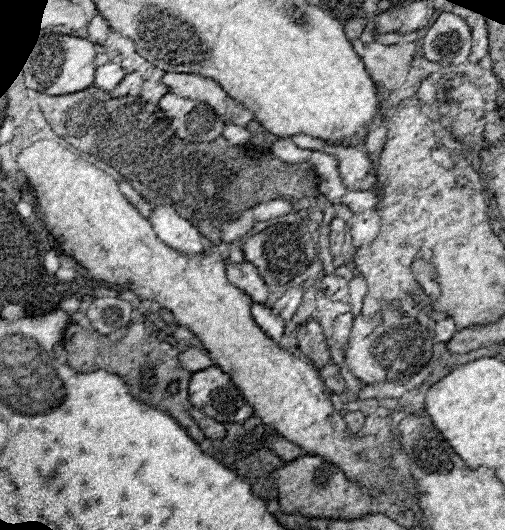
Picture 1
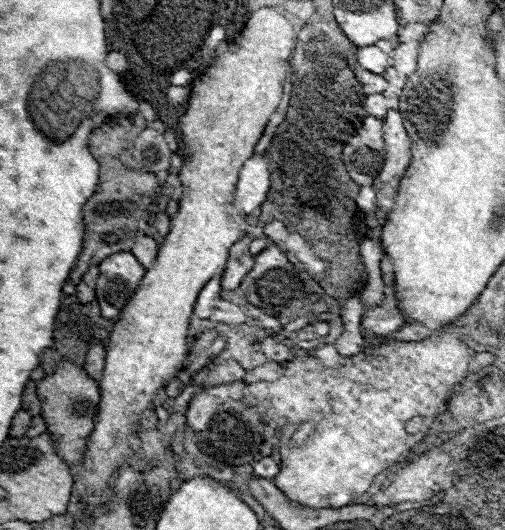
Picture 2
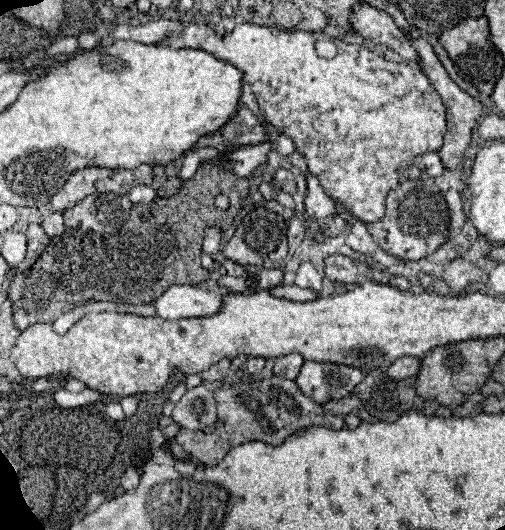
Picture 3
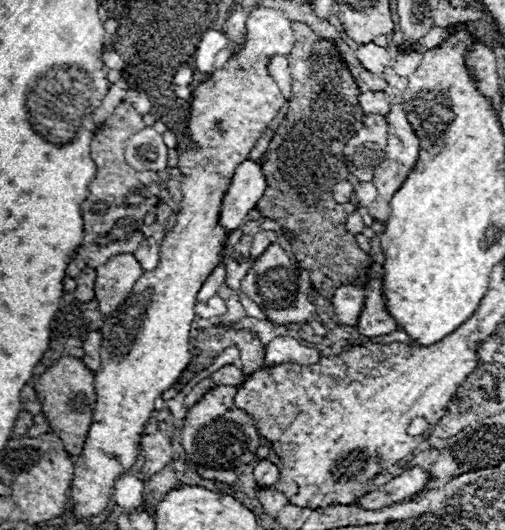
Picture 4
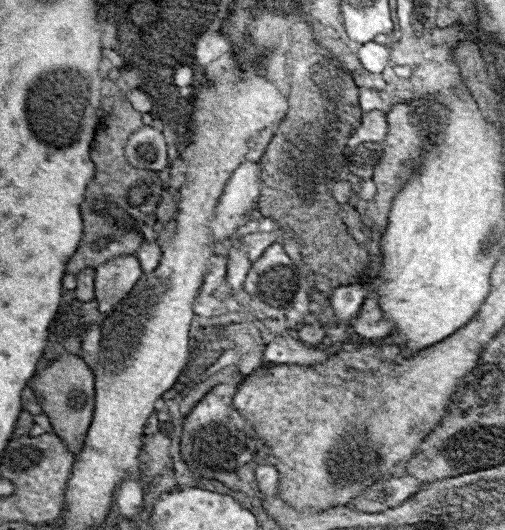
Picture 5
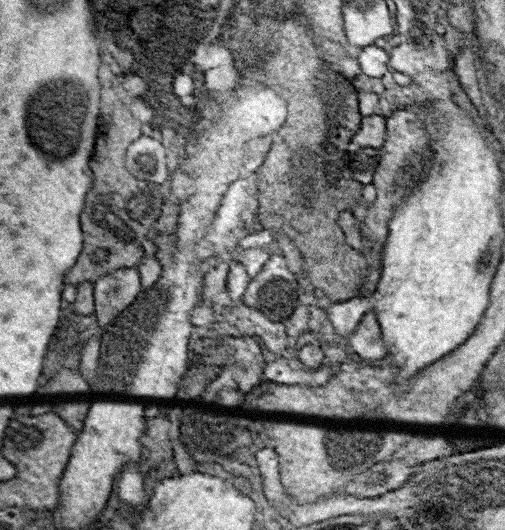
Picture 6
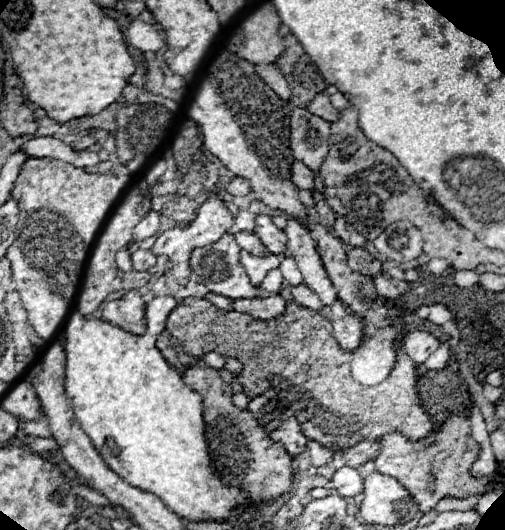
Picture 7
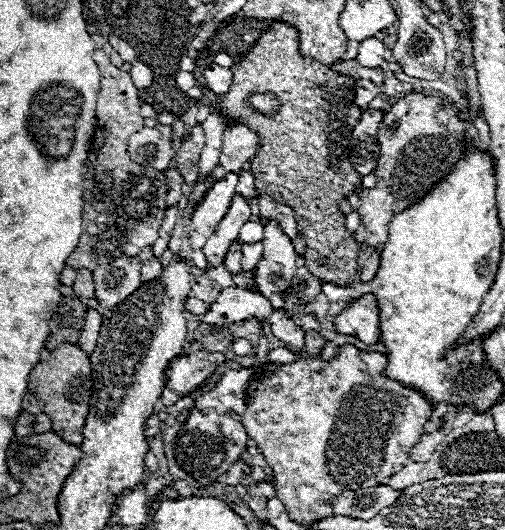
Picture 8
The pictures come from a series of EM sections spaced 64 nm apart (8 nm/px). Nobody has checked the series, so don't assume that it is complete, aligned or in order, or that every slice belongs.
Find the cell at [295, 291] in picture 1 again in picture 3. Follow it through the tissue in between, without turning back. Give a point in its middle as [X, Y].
[307, 274]

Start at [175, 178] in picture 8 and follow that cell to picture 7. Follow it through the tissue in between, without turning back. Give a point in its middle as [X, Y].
[352, 237]

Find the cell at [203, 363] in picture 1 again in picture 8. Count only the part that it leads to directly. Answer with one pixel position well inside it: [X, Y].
[151, 269]

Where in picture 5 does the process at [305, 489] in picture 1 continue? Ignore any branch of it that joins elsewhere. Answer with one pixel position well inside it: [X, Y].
[66, 390]

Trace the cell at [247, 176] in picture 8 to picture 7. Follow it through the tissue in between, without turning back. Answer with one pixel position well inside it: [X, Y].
[305, 298]

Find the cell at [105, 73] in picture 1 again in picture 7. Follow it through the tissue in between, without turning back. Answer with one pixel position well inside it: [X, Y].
[345, 481]

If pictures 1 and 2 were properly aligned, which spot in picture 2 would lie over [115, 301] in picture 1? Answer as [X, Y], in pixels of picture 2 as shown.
[167, 152]

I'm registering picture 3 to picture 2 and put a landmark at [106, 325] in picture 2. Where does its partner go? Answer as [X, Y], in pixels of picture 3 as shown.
[370, 371]

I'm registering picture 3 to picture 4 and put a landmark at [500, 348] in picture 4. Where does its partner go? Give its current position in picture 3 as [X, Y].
[219, 6]

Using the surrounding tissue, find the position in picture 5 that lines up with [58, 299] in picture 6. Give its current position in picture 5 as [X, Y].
[58, 285]

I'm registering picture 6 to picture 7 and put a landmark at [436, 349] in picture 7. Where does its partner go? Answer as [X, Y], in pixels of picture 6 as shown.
[213, 67]

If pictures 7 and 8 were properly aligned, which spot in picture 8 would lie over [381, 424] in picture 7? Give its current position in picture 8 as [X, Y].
[306, 61]

